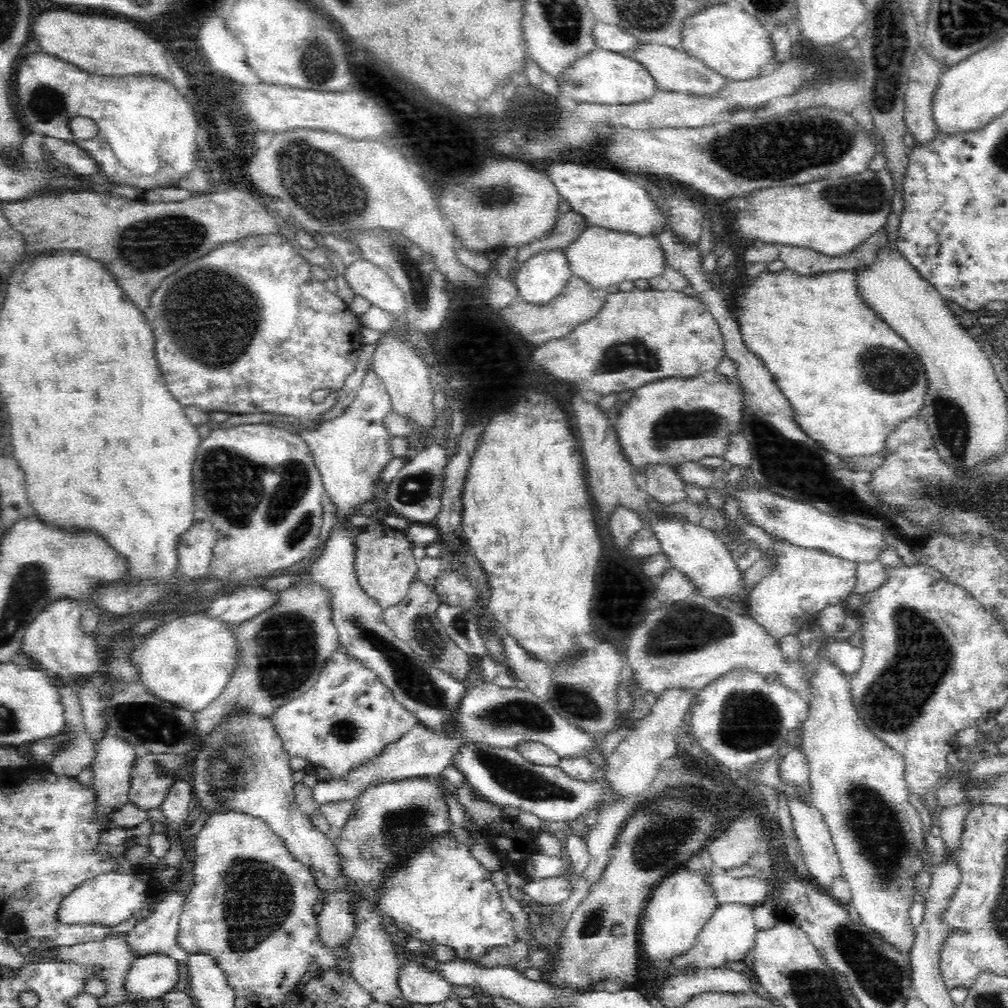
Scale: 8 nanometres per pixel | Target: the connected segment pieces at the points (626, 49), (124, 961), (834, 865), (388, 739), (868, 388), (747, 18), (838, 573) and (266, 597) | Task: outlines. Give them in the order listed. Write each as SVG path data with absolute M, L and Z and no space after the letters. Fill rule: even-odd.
M599 22L594 28L594 41L598 49L628 54L642 43L637 38L629 36L620 26Z
M127 932L110 934L104 940L90 941L80 944L73 944L72 946L59 946L54 953L54 959L66 964L88 965L96 969L98 972L98 979L106 984L106 994L102 998L97 998L100 1006L113 1007L114 1005L130 1004L132 999L128 997L126 989L124 989L124 982L126 982L126 974L130 972L132 961L138 958L146 958L144 955L138 957L135 952L131 951L127 943Z
M798 796L788 798L790 798L787 803L793 820L793 827L804 855L804 862L808 867L809 876L818 886L828 890L834 884L834 878L842 876L840 859L838 859L836 854L829 826L826 824L822 813L812 804L804 802Z
M338 651L326 660L314 686L302 696L277 708L272 713L271 721L291 758L302 757L310 765L327 768L332 777L345 777L354 767L372 762L380 756L383 748L401 739L419 723L413 714L394 700L392 691L365 664L348 653Z
M786 268L778 274L764 271L753 281L747 277L740 289L735 290L730 296L731 299L735 299L735 303L732 303L732 310L737 315L746 348L764 363L767 371L774 377L776 386L792 407L795 423L808 438L815 440L824 450L840 457L872 456L880 453L885 447L887 436L898 426L898 423L922 412L928 388L926 371L923 370L917 354L860 298L857 293L859 289L857 277L856 270L833 271L814 276L801 276Z
M716 4L685 20L681 48L694 58L702 60L706 67L725 76L728 81L750 80L758 78L762 74L764 66L776 66L777 63L782 62L777 58L770 36L771 30L765 28L758 19L745 12L737 4Z
M746 524L739 534L754 540L767 556L777 556L772 572L751 589L746 602L748 616L768 631L778 642L784 636L796 636L807 626L814 626L817 615L828 606L847 606L847 599L856 588L857 563L830 555L819 549L796 547L778 541L762 527Z
M246 586L234 590L230 594L222 594L214 599L206 608L204 615L236 628L246 620L270 610L277 601L276 590L266 590L254 586Z

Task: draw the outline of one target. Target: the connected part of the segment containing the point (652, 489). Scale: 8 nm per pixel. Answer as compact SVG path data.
M648 464L644 468L647 486L644 491L660 504L676 504L687 500L685 482L676 470L667 464Z

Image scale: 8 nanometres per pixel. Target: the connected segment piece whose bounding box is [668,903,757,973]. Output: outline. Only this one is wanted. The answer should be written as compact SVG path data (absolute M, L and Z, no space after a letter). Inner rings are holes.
M738 903L719 905L698 933L694 946L670 961L669 973L680 973L690 966L698 969L736 967L743 962L755 944L757 928L753 917L754 909L755 907Z

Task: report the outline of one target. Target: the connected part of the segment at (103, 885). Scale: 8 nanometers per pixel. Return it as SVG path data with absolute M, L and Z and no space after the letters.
M150 867L136 869L132 874L102 873L82 881L58 907L57 920L62 924L101 924L102 926L118 926L130 918L148 918L153 914L150 907L150 896L155 893L155 888L146 887L138 876L149 871Z

